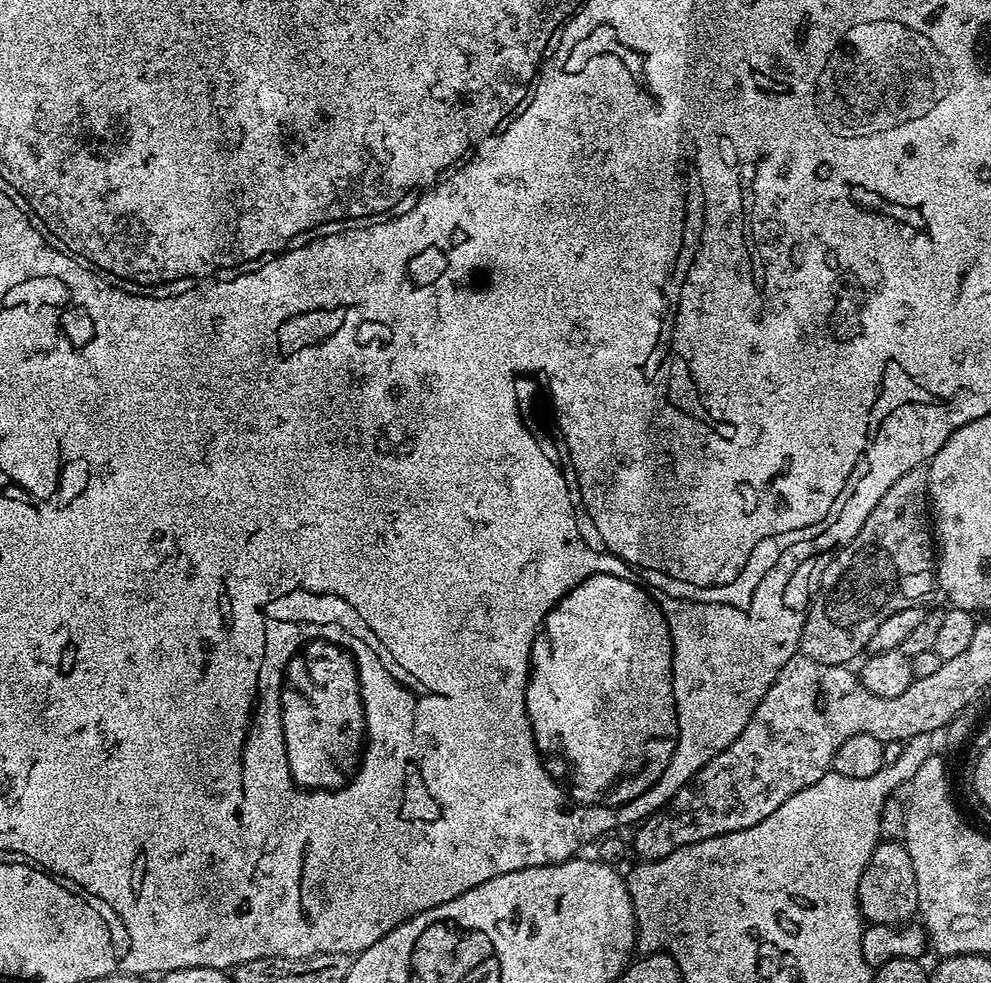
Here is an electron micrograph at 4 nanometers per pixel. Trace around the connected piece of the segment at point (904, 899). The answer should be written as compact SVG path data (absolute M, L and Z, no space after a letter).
M900 840L877 843L858 888L860 912L869 925L907 924L919 913L918 882L914 878L914 862Z

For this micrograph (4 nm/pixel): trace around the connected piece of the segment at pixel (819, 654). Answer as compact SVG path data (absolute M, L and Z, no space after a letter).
M927 467L906 470L906 474L902 474L902 478L898 478L898 482L894 482L894 486L882 494L882 502L870 510L870 518L862 522L862 530L858 530L851 542L839 549L826 566L820 587L816 589L816 595L808 606L799 651L814 658L814 662L851 665L851 660L860 651L863 653L867 649L874 630L878 630L886 618L912 605L919 605L923 596L934 588L937 563L934 520L930 515L928 499L928 470Z

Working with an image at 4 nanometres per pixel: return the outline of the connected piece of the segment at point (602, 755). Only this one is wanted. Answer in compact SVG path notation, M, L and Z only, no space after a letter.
M584 576L572 586L552 608L552 616L546 620L532 643L532 658L528 689L524 691L524 701L528 711L528 721L536 739L545 768L553 780L565 789L578 804L604 804L608 808L617 808L620 804L646 794L666 770L670 758L676 749L678 738L678 714L676 713L676 682L674 679L674 637L668 627L671 625L670 610L657 597L653 587L643 586L632 581L632 576Z

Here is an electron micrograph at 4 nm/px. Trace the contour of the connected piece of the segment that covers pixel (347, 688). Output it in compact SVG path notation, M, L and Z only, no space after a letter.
M328 640L304 645L288 663L284 686L280 689L280 717L286 742L286 762L297 788L331 790L344 787L352 779L352 775L360 767L360 758L364 755L366 737L360 679L350 653Z

